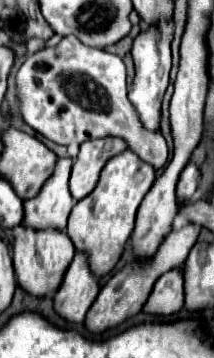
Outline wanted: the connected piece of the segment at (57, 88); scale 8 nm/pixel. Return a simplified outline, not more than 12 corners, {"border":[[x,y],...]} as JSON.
{"border":[[76,37],[16,73],[24,121],[58,145],[120,137],[168,159],[126,65]]}

